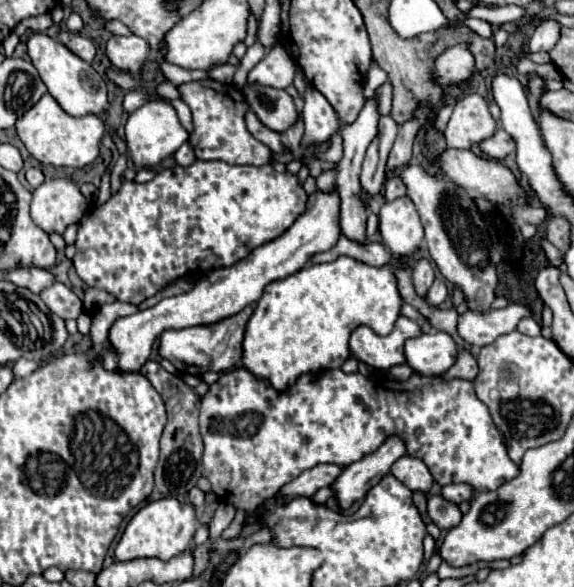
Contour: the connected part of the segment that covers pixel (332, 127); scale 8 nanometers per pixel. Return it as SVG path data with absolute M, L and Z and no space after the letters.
M311 85L305 91L303 121L305 121L305 133L301 143L307 147L327 143L341 125L333 107L329 107L329 101Z

